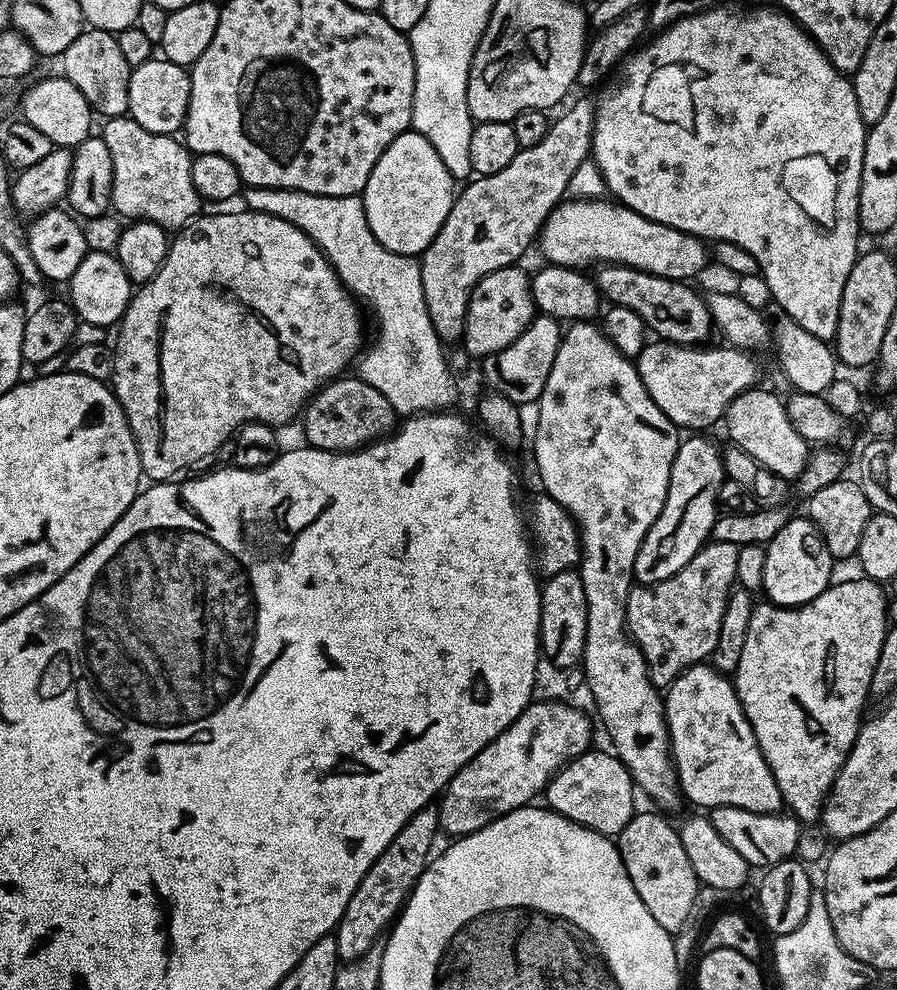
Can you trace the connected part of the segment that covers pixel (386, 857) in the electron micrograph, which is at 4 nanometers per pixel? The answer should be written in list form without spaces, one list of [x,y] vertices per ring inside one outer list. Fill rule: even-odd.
[[[429,806],[418,810],[406,826],[398,834],[394,834],[394,842],[382,850],[382,854],[366,870],[362,882],[354,890],[340,923],[334,929],[336,954],[341,961],[357,960],[373,948],[376,943],[389,931],[390,925],[399,916],[412,887],[424,873],[433,859],[432,847],[436,844],[435,832],[440,828],[440,814],[435,807]]]

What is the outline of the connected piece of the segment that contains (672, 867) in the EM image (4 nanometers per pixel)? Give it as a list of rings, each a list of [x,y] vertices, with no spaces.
[[[656,810],[651,811],[637,811],[636,815],[630,818],[628,825],[621,830],[618,837],[620,857],[626,866],[626,874],[630,874],[630,882],[634,882],[634,890],[638,890],[638,898],[642,898],[646,910],[650,910],[654,922],[658,922],[662,930],[676,934],[679,933],[679,928],[687,922],[688,915],[691,914],[692,907],[696,904],[696,891],[701,891],[702,885],[696,879],[694,866],[690,866],[690,858],[686,858],[686,850],[680,841],[677,825],[671,824],[664,817],[667,815]]]

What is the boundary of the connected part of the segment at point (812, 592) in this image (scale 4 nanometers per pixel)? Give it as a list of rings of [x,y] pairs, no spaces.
[[[807,515],[785,519],[782,530],[764,548],[763,595],[781,608],[799,608],[818,598],[833,583],[832,567],[832,555],[816,523]]]

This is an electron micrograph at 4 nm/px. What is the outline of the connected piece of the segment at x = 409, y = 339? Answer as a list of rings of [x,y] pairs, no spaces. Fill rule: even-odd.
[[[248,188],[243,193],[243,200],[243,207],[247,211],[270,214],[274,218],[290,222],[290,226],[298,226],[302,234],[306,234],[320,247],[349,293],[361,305],[369,304],[372,307],[372,312],[376,315],[376,337],[369,348],[367,345],[359,353],[360,379],[374,386],[374,390],[379,390],[385,396],[386,402],[390,402],[390,406],[394,406],[397,414],[404,418],[443,412],[453,407],[452,403],[456,400],[456,384],[452,381],[454,373],[448,367],[445,345],[434,330],[434,322],[430,322],[430,310],[426,310],[426,294],[422,294],[419,259],[394,254],[394,250],[386,250],[386,246],[382,246],[382,242],[374,238],[366,222],[363,199],[359,195],[323,196],[309,192],[291,192],[289,188]]]

